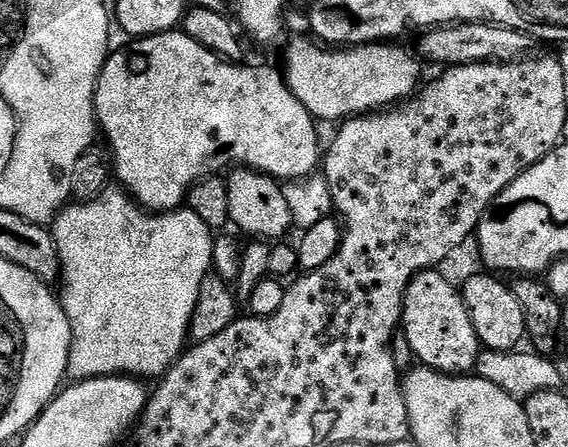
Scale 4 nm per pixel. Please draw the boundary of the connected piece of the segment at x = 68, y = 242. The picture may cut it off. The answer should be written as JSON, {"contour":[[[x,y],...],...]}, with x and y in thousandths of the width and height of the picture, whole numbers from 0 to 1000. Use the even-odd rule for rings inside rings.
{"contour":[[[188,421],[167,443],[137,447],[129,454],[92,503],[99,564],[106,573],[109,611],[106,615],[106,673],[113,698],[120,707],[120,725],[127,734],[127,770],[116,817],[116,834],[130,855],[150,855],[153,846],[192,846],[195,841],[234,841],[245,850],[257,846],[283,848],[285,839],[312,810],[324,790],[335,754],[335,718],[345,689],[345,671],[352,662],[352,644],[363,633],[363,615],[371,611],[377,586],[379,526],[345,483],[345,474],[315,465],[290,474],[259,474],[213,421]]]}

